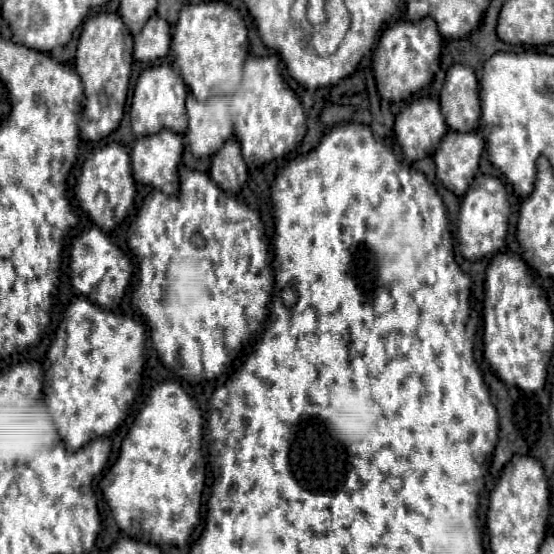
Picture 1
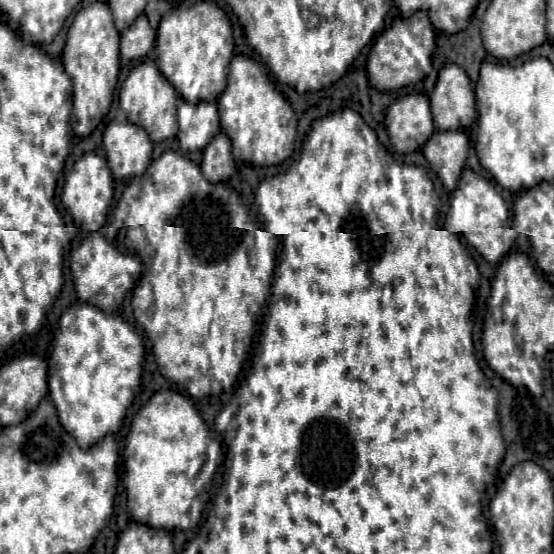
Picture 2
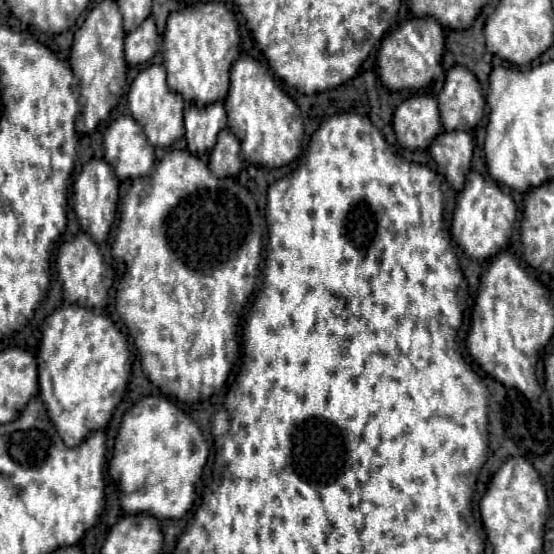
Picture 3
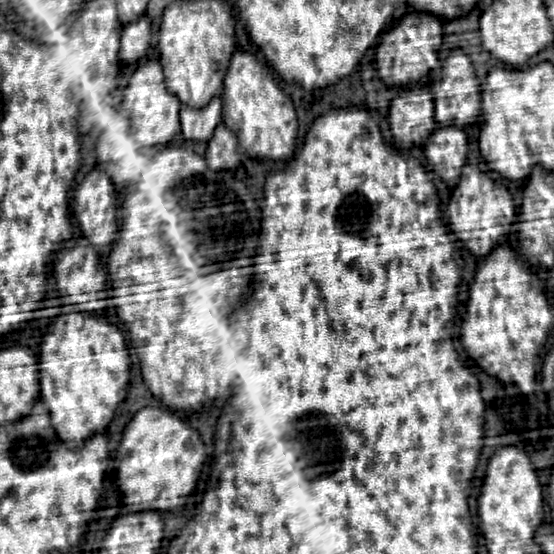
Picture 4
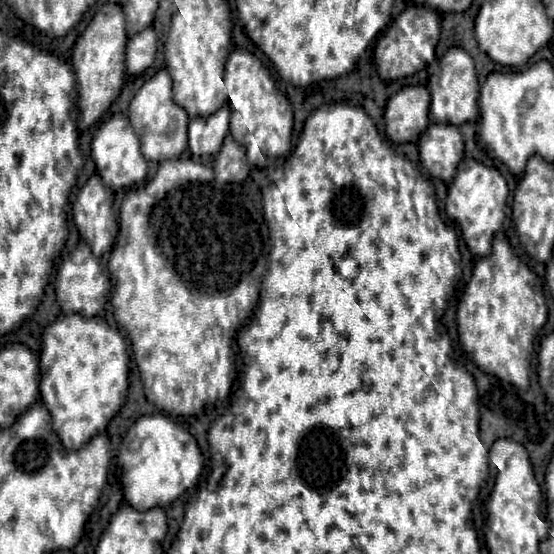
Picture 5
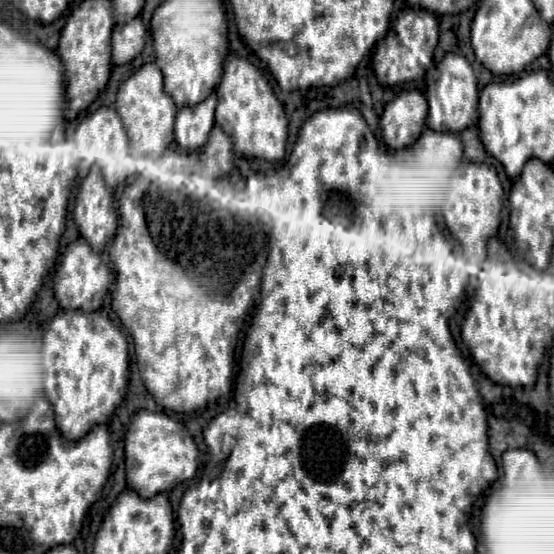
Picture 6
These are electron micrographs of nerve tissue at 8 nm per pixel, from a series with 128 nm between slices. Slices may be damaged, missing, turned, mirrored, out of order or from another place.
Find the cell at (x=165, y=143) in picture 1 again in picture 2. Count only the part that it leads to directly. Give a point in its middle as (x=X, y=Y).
(x=128, y=149)

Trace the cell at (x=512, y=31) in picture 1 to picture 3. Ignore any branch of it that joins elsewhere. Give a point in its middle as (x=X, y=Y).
(x=522, y=28)

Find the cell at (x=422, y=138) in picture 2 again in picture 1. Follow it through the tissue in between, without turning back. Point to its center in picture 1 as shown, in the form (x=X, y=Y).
(x=419, y=129)

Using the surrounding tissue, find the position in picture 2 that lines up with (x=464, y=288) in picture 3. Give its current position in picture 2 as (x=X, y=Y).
(x=473, y=289)

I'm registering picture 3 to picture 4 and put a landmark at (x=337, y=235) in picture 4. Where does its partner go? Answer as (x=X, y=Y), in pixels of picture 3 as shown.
(x=340, y=239)

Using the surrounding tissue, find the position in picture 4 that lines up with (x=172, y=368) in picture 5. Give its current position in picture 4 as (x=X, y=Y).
(x=170, y=364)

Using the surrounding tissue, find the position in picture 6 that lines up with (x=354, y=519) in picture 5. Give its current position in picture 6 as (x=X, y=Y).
(x=356, y=513)

